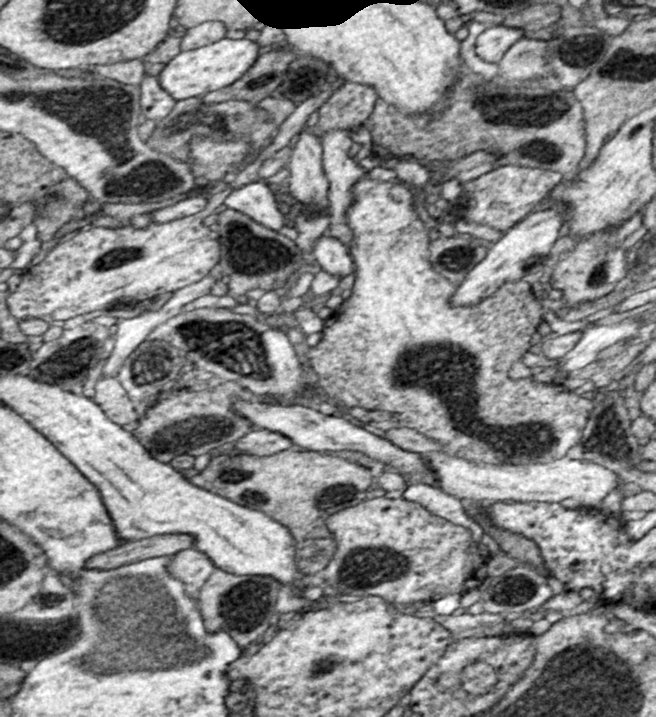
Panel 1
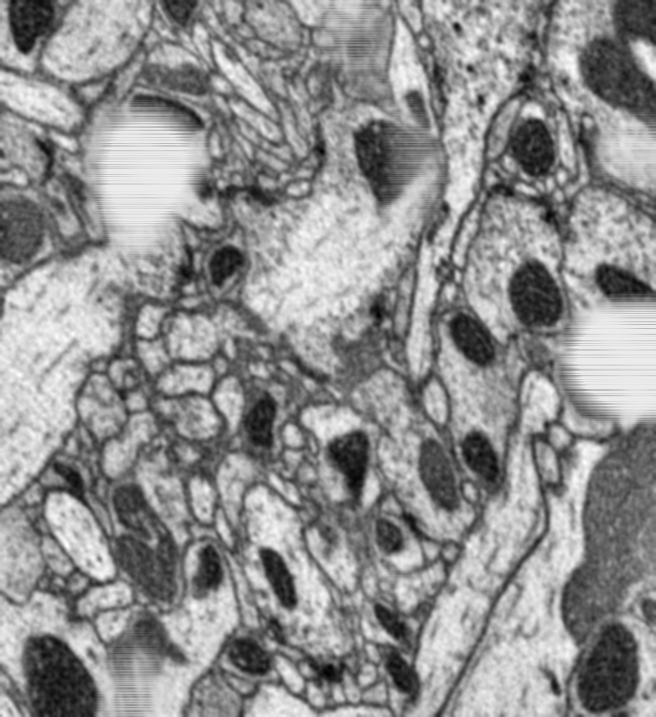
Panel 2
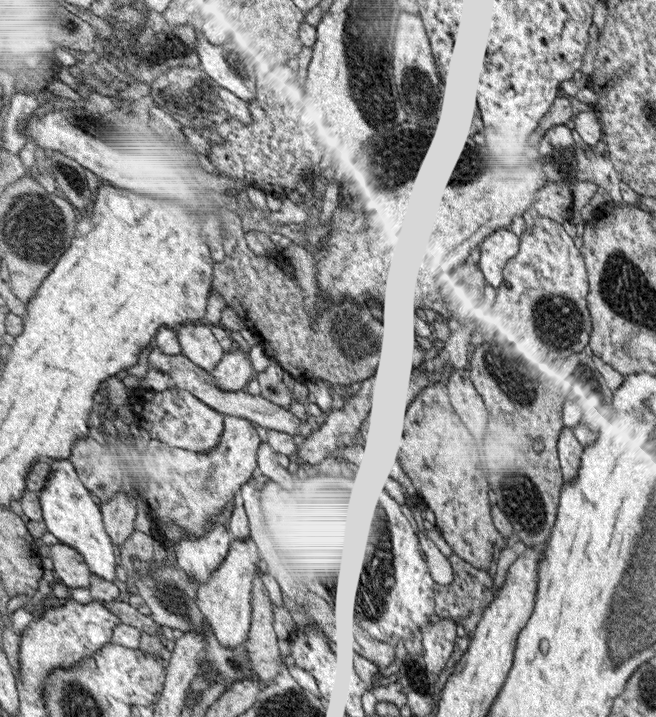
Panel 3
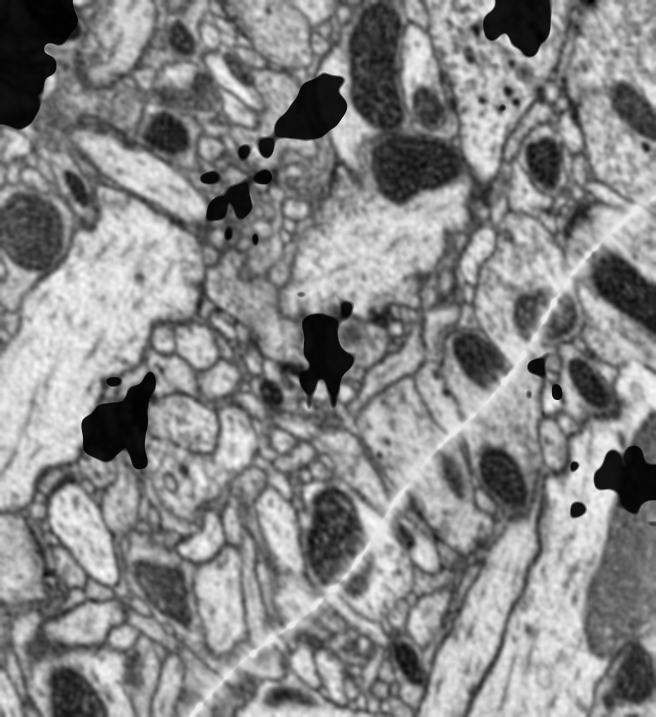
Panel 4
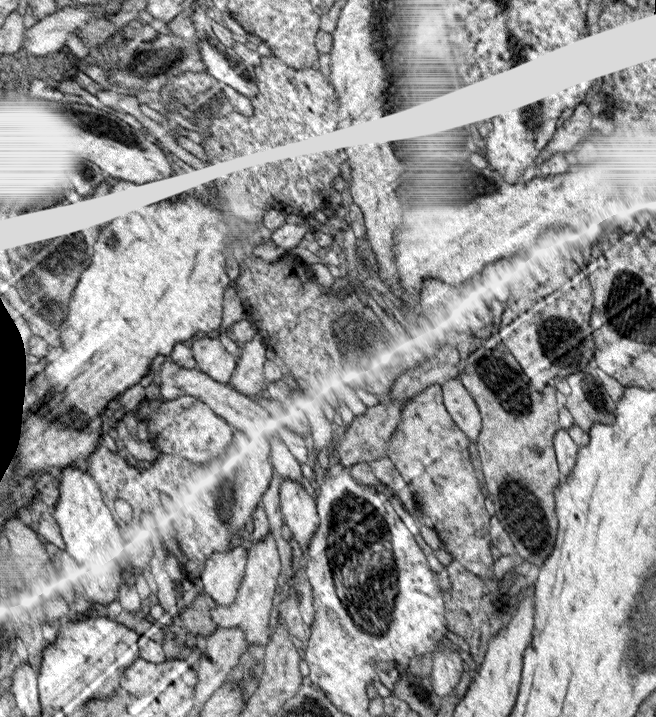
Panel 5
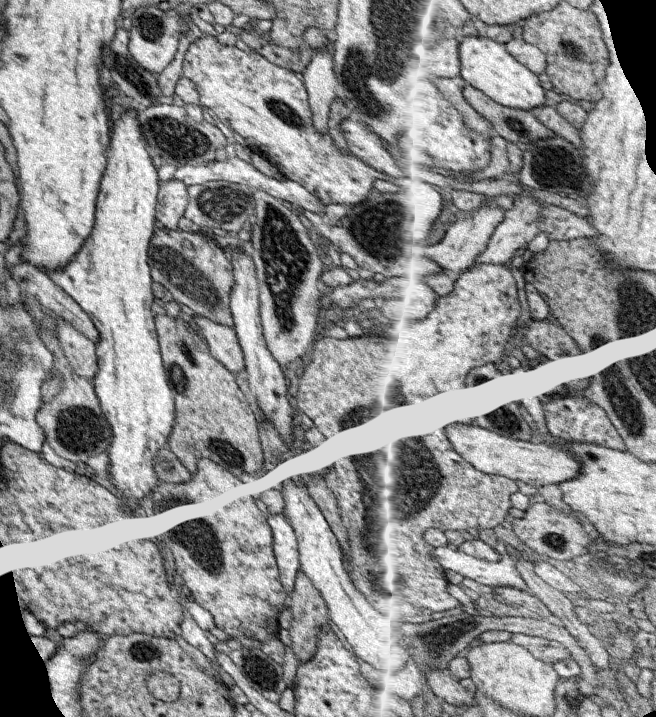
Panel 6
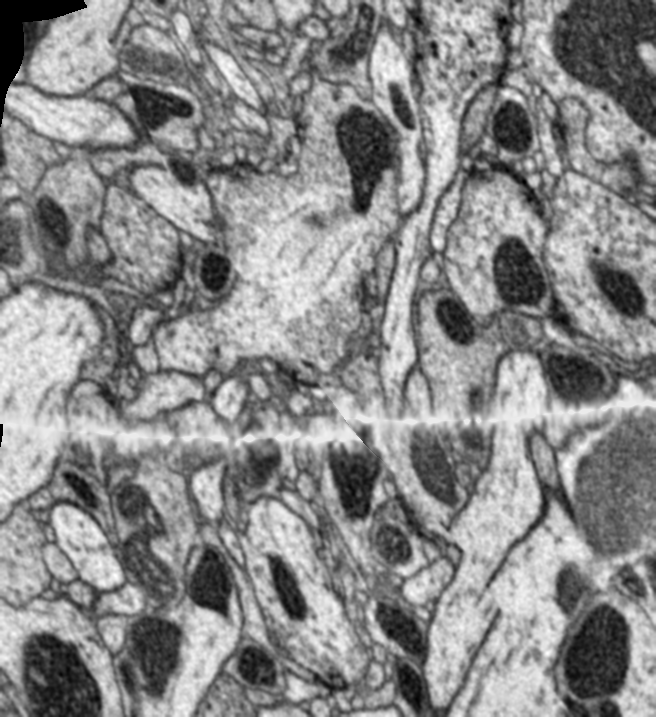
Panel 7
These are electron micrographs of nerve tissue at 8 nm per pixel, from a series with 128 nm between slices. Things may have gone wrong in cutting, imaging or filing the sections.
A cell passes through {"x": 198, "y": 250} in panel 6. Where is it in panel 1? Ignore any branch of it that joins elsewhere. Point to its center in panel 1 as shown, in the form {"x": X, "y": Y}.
{"x": 205, "y": 420}

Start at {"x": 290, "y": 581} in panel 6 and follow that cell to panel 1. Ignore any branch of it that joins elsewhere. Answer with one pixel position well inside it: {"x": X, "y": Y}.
{"x": 437, "y": 504}

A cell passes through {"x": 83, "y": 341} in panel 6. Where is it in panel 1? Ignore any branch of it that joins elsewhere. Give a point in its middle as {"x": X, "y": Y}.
{"x": 192, "y": 567}

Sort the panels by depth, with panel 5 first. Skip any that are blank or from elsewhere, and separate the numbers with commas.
5, 3, 4, 2, 7, 1, 6

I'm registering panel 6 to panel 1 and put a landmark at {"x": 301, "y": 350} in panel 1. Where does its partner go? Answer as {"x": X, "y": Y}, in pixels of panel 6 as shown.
{"x": 315, "y": 328}

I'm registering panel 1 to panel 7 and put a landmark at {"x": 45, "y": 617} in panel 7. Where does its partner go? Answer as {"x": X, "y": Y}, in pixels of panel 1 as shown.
{"x": 149, "y": 18}

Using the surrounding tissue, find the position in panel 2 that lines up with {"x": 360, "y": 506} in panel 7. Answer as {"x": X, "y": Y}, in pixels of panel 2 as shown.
{"x": 348, "y": 496}

